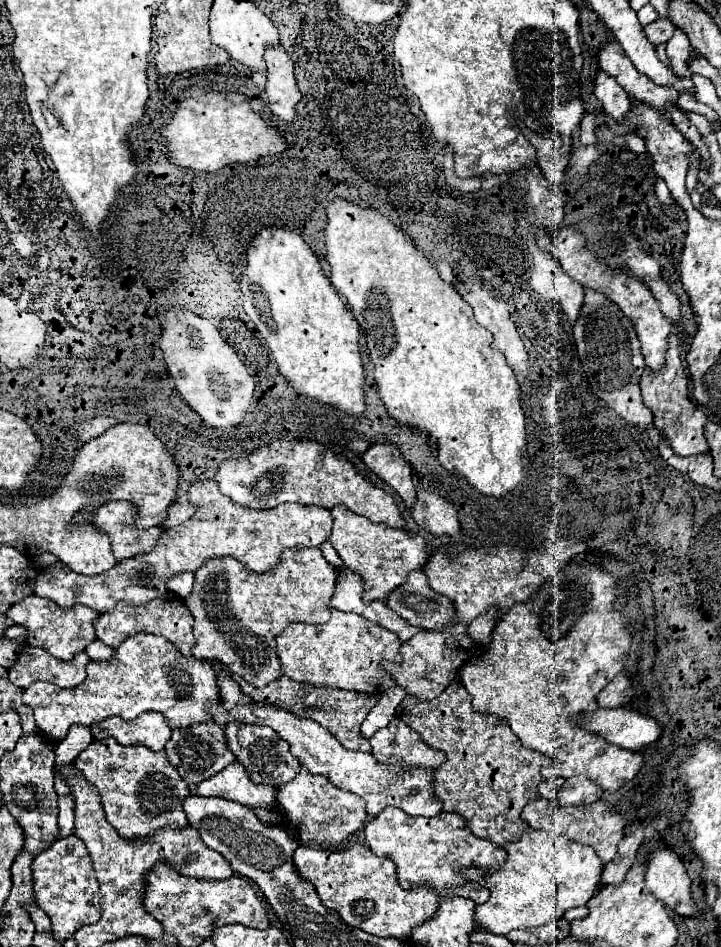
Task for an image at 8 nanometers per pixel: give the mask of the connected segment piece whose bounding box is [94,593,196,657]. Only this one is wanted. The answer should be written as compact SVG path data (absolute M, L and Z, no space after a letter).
M166 593L164 597L160 597L160 599L152 601L152 603L146 603L144 607L128 607L124 603L118 603L112 611L102 613L96 619L96 623L94 623L98 639L102 643L110 645L110 647L122 645L128 637L132 637L136 633L154 633L154 635L166 637L186 657L192 657L192 647L196 645L196 639L194 639L194 633L192 633L192 625L194 625L194 617L188 611L186 603L180 597L172 595L172 593Z

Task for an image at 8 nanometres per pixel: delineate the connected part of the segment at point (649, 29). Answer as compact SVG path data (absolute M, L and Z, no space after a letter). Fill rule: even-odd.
M656 19L654 23L646 25L646 37L652 43L668 43L674 31L676 31L676 25L670 19Z

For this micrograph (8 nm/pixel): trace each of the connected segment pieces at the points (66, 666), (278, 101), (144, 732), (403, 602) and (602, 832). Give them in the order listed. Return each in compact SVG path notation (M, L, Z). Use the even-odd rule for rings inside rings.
M24 645L16 663L10 667L10 681L22 689L34 681L48 681L58 687L76 687L86 679L88 663L90 657L86 653L76 655L72 661L60 661L40 647Z
M270 47L264 59L268 65L266 93L270 109L278 119L292 123L296 119L296 105L302 99L294 79L294 63L282 47Z
M144 713L134 721L122 721L120 717L108 717L100 723L90 725L94 739L114 737L120 745L148 745L152 751L162 751L166 741L172 735L164 715L160 713Z
M422 569L412 571L408 581L386 597L386 607L396 611L404 621L422 629L440 629L452 623L454 607L448 597L434 593Z
M534 799L532 803L528 803L522 811L522 821L530 827L530 829L542 829L542 831L550 831L556 835L566 835L578 843L590 845L596 855L600 857L602 865L610 863L618 851L618 843L624 837L624 825L626 821L616 813L616 807L608 807L602 801L596 801L588 807L560 807L558 801L548 801L548 799Z

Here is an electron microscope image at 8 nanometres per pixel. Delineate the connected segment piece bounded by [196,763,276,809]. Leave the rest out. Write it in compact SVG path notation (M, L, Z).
M232 763L228 769L216 773L214 777L196 785L196 795L222 797L236 803L242 803L250 809L254 807L270 807L276 803L276 789L250 783L248 773L242 765Z

